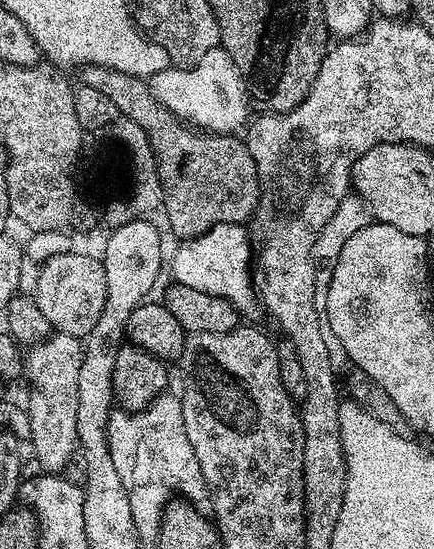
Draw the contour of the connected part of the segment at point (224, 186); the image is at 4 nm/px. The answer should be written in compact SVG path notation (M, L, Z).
M91 64L81 69L80 75L81 86L104 90L104 94L116 102L119 113L125 119L139 124L150 137L162 190L162 210L166 212L166 220L177 241L196 239L212 225L225 223L228 218L226 192L230 192L232 199L243 200L246 204L257 202L258 196L254 193L256 169L245 139L234 135L231 140L202 140L202 130L172 114L168 106L154 97L154 91L141 76Z

